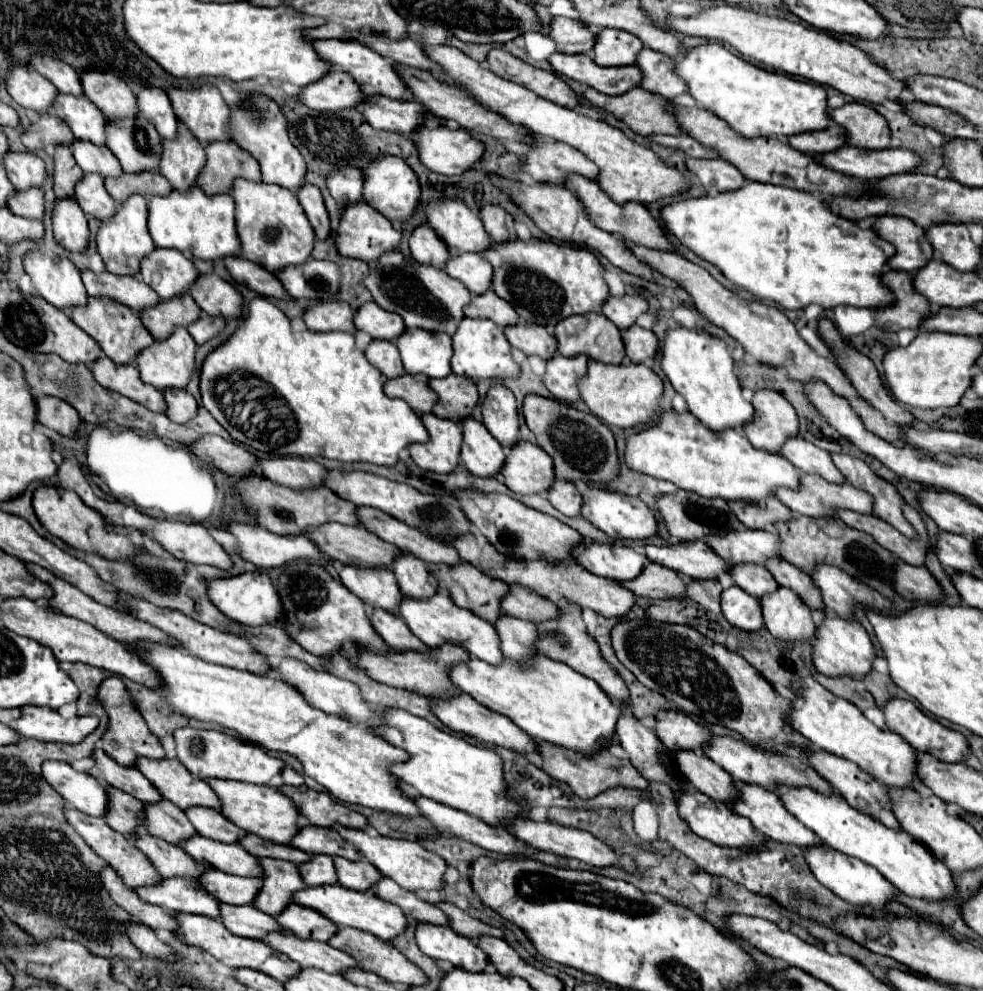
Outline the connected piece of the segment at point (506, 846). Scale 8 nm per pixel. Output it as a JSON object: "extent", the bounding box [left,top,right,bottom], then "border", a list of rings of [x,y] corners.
{"extent":[411,796,527,854],"border":[[[413,796],[411,800],[423,812],[423,816],[433,822],[437,830],[449,830],[457,838],[463,838],[471,844],[477,844],[499,854],[523,854],[527,848],[523,842],[513,838],[503,828],[489,826],[487,822],[481,822],[481,818],[475,818],[473,814],[455,810],[451,806],[443,806],[441,802],[435,802],[425,796]]]}

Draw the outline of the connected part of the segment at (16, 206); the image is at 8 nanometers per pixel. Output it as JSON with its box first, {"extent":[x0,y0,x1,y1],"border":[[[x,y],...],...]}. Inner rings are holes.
{"extent":[7,188,45,222],"border":[[[31,188],[25,192],[15,192],[15,196],[7,202],[7,208],[13,214],[19,214],[21,218],[35,218],[41,222],[45,216],[43,192],[37,188]]]}

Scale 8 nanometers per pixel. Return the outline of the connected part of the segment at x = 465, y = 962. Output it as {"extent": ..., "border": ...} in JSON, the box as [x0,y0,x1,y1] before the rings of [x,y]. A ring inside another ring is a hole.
{"extent":[415,922,487,972],"border":[[[427,922],[417,924],[415,942],[429,958],[447,960],[469,972],[483,972],[487,956],[475,946],[471,938],[459,936],[451,926],[431,926]]]}

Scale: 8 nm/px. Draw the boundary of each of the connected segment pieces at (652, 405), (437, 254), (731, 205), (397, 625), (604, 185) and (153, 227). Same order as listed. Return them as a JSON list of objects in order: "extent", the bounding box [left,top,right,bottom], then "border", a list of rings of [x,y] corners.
[{"extent":[579,360,663,428],"border":[[[589,360],[587,376],[579,382],[581,398],[589,410],[599,416],[607,426],[633,428],[633,426],[653,426],[661,412],[663,382],[661,378],[645,364],[619,364],[609,366],[603,362]]]},{"extent":[409,226,451,270],"border":[[[419,226],[413,232],[409,246],[411,246],[413,258],[419,264],[435,266],[435,268],[441,268],[441,270],[443,270],[443,262],[447,262],[447,258],[451,256],[447,246],[443,246],[441,238],[429,226]]]},{"extent":[661,180,895,310],"border":[[[751,180],[733,192],[667,204],[661,208],[661,218],[669,234],[699,258],[717,266],[731,284],[747,290],[757,300],[773,300],[785,310],[799,310],[807,304],[819,304],[823,308],[835,308],[839,304],[879,308],[893,300],[893,294],[881,284],[879,276],[883,268],[887,268],[887,260],[895,254],[895,248],[881,240],[871,228],[861,230],[851,220],[837,216],[825,200],[809,192]]]},{"extent":[371,610,429,652],"border":[[[371,610],[371,624],[375,632],[387,642],[389,648],[407,652],[407,650],[429,650],[415,634],[411,634],[409,626],[403,622],[401,616],[389,614],[385,610]]]},{"extent":[413,32,691,204],"border":[[[415,32],[413,36],[423,46],[423,50],[427,50],[427,58],[431,58],[431,62],[439,66],[439,70],[433,70],[435,78],[439,78],[441,82],[447,82],[447,86],[463,88],[479,106],[501,114],[509,122],[525,126],[535,134],[543,134],[543,136],[567,142],[569,146],[575,146],[579,152],[591,158],[591,162],[599,166],[599,174],[595,182],[611,200],[621,204],[625,202],[647,204],[647,202],[661,200],[665,196],[683,192],[691,186],[687,178],[683,178],[675,168],[667,168],[649,148],[637,146],[621,130],[609,126],[607,122],[563,108],[555,102],[549,102],[533,94],[531,90],[519,84],[507,82],[505,78],[493,74],[485,64],[475,62],[473,58],[469,58],[467,54],[463,54],[459,48],[451,44],[429,44],[425,42],[421,32]]]},{"extent":[149,188,239,260],"border":[[[193,188],[189,192],[177,192],[173,190],[169,196],[153,196],[149,200],[149,234],[157,248],[171,248],[179,250],[185,256],[201,258],[201,260],[223,260],[227,256],[239,256],[239,236],[235,234],[235,202],[229,194],[217,194],[217,196],[205,196],[201,188]]]}]

